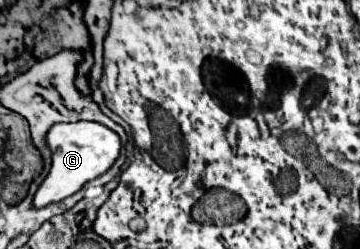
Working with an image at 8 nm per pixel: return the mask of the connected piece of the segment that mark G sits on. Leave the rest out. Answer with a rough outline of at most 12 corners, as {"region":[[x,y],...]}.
{"region":[[90,121],[46,133],[52,167],[36,209],[106,173],[120,155],[114,131]]}

